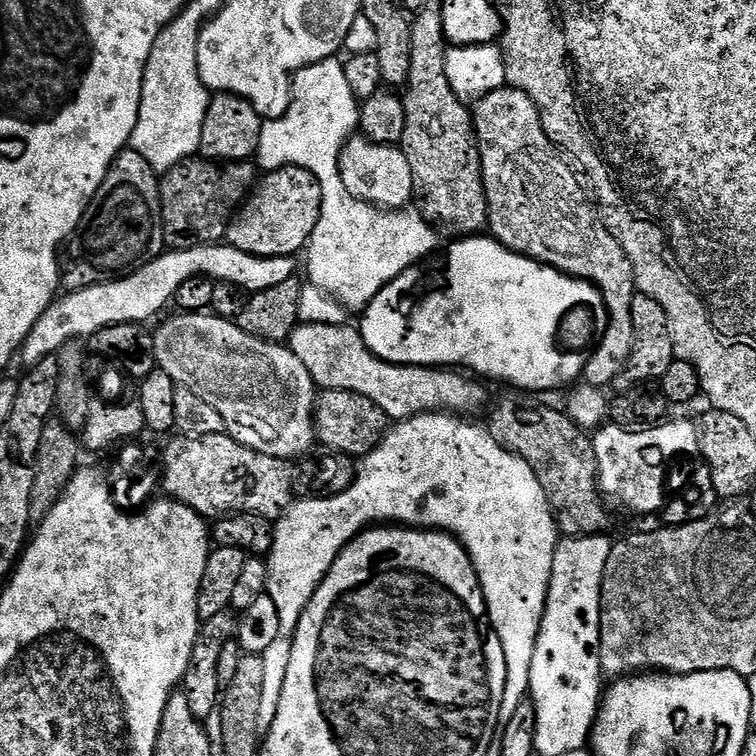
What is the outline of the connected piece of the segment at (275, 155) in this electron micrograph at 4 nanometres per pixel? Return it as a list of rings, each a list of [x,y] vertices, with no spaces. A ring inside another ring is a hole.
[[[343,59],[323,60],[297,72],[292,77],[292,105],[284,116],[265,123],[255,159],[264,170],[289,166],[305,168],[310,170],[310,174],[314,174],[314,178],[318,178],[322,186],[322,206],[318,226],[314,226],[314,234],[309,238],[306,249],[311,287],[321,288],[327,296],[335,298],[346,309],[363,310],[391,280],[398,278],[398,274],[419,265],[423,256],[428,256],[435,250],[438,232],[415,207],[405,206],[395,210],[377,208],[374,204],[354,198],[354,194],[346,190],[338,167],[338,141],[341,139],[340,131],[344,128],[340,121],[344,116],[344,96],[351,97],[352,91],[346,83]]]

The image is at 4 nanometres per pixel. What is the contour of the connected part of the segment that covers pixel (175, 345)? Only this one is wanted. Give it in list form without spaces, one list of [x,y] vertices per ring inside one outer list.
[[[215,314],[175,315],[154,332],[158,367],[166,370],[177,386],[194,390],[198,398],[214,406],[214,410],[222,414],[224,432],[242,446],[250,446],[250,450],[258,450],[263,456],[276,456],[289,462],[307,457],[313,451],[312,443],[315,445],[318,440],[314,419],[318,385],[310,378],[306,366],[302,366],[292,353],[291,347],[252,337],[243,332],[236,322]]]

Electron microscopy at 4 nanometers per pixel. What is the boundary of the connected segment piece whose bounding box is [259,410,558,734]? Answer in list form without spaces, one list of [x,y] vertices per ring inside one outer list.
[[[441,410],[420,412],[417,416],[393,423],[390,430],[380,437],[380,443],[359,461],[352,483],[343,492],[339,492],[337,496],[297,499],[275,521],[272,529],[272,551],[266,557],[266,595],[274,598],[274,607],[278,610],[278,634],[274,643],[262,653],[264,692],[260,699],[259,720],[265,734],[273,725],[273,716],[277,714],[286,666],[290,664],[292,639],[302,618],[302,610],[306,610],[314,590],[318,588],[338,554],[354,537],[373,526],[439,530],[459,540],[472,559],[488,607],[488,619],[492,621],[492,629],[498,634],[498,642],[502,642],[502,654],[506,654],[506,690],[502,694],[501,725],[510,722],[514,710],[529,695],[530,662],[534,662],[534,646],[538,642],[538,630],[550,590],[558,529],[542,490],[542,482],[534,478],[534,470],[530,470],[530,466],[526,466],[526,462],[522,462],[522,458],[518,458],[513,452],[498,446],[483,423],[471,424],[468,420],[471,419]]]

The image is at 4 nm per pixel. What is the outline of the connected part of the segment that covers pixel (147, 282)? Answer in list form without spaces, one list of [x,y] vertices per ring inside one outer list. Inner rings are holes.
[[[227,242],[168,250],[165,253],[165,256],[160,256],[157,260],[149,259],[143,266],[127,276],[121,276],[119,280],[67,293],[63,297],[65,300],[53,300],[33,326],[31,339],[63,342],[73,338],[90,338],[99,328],[111,324],[148,322],[151,316],[156,316],[163,310],[167,300],[169,303],[175,297],[178,286],[182,286],[186,278],[206,276],[217,284],[233,284],[241,292],[253,294],[279,286],[285,280],[295,277],[298,272],[295,264],[297,261],[291,256],[255,256],[246,254],[246,250],[238,250]]]

